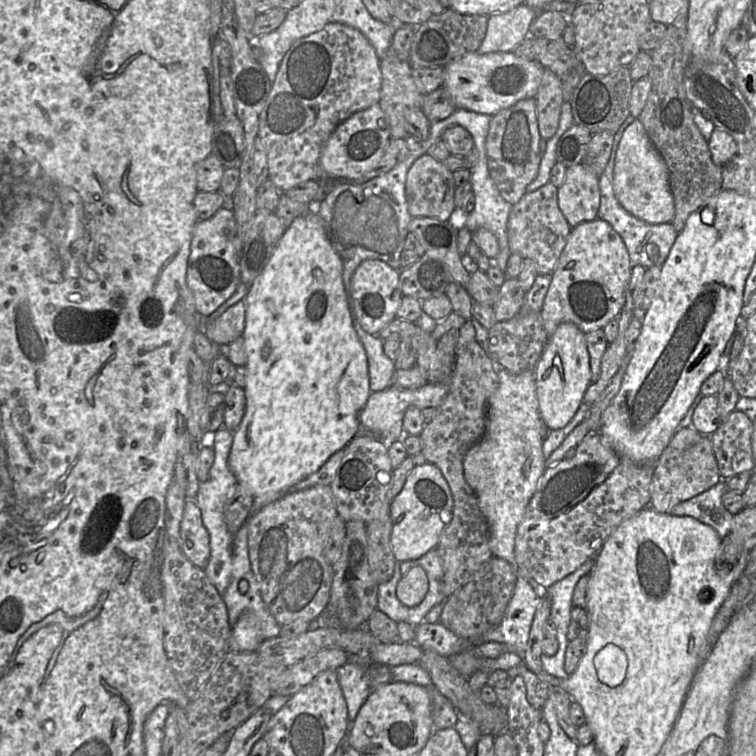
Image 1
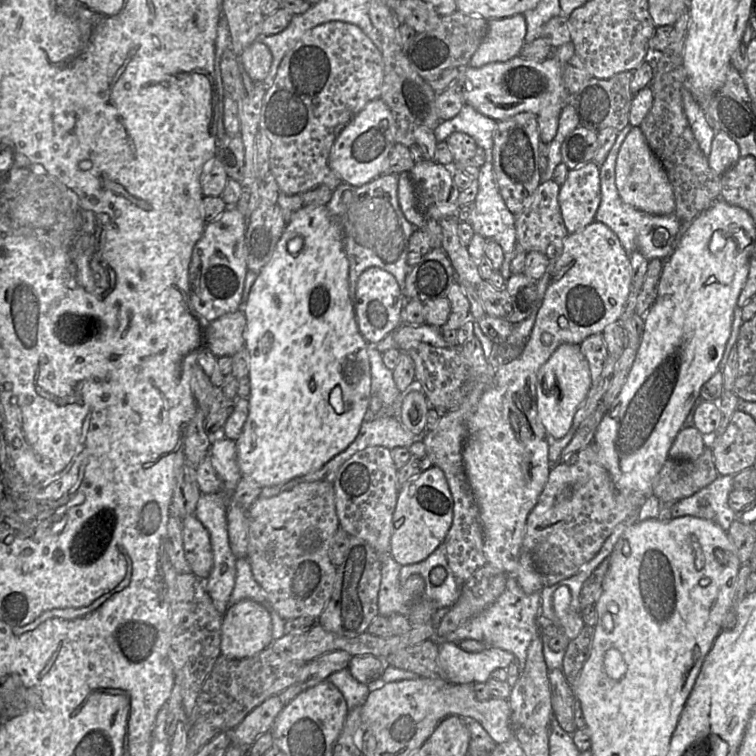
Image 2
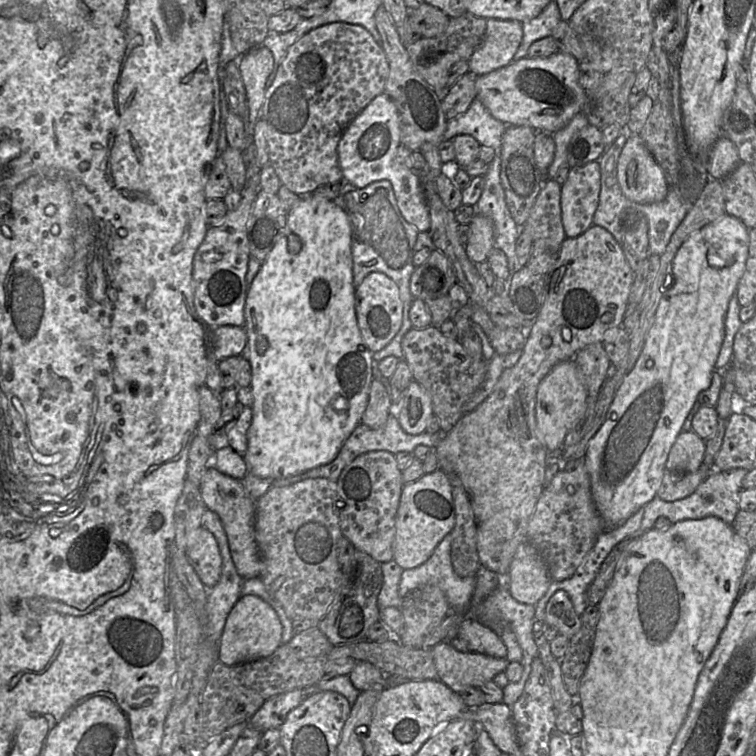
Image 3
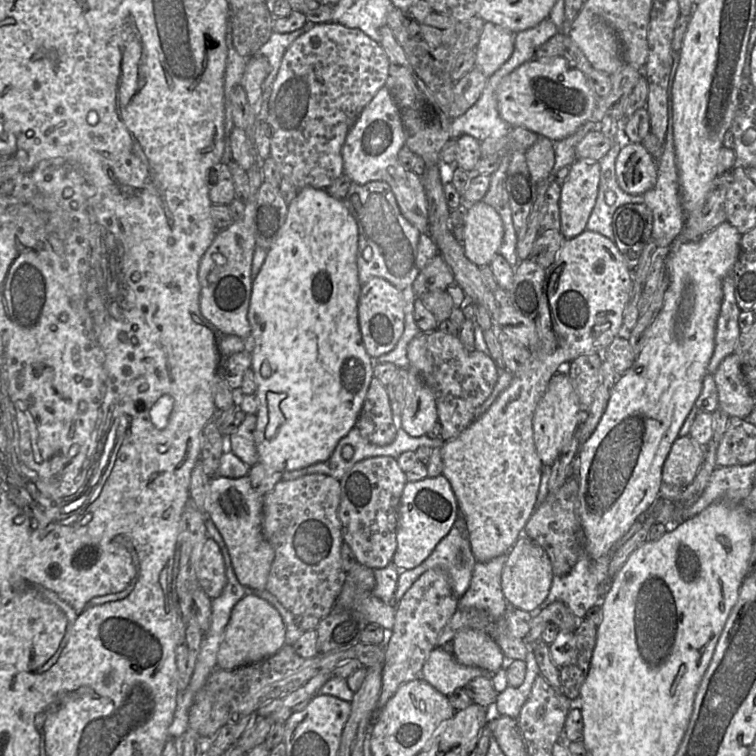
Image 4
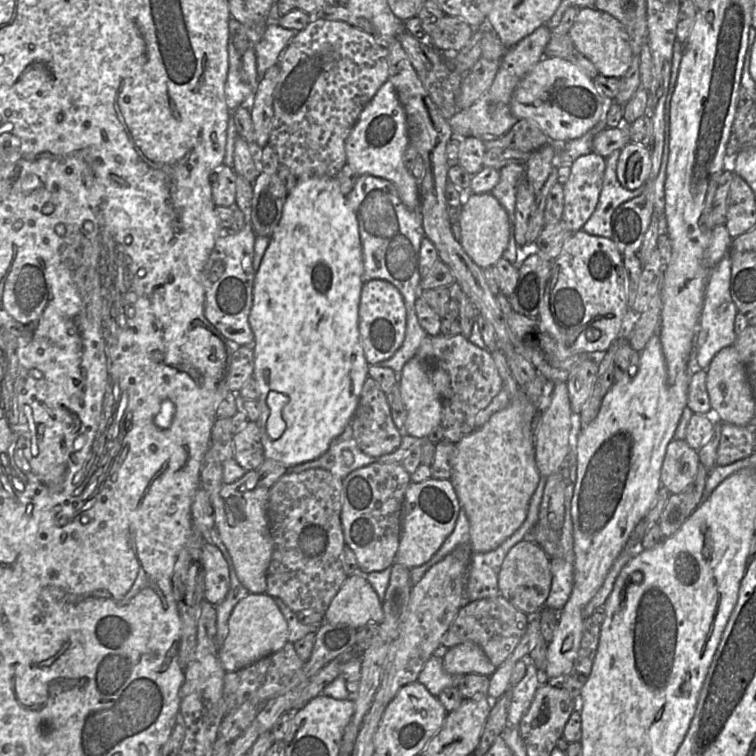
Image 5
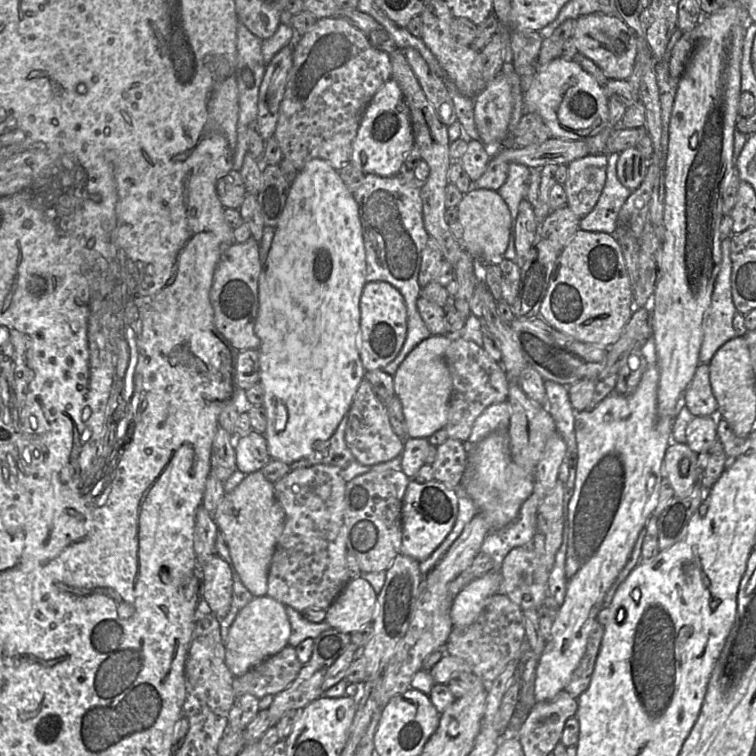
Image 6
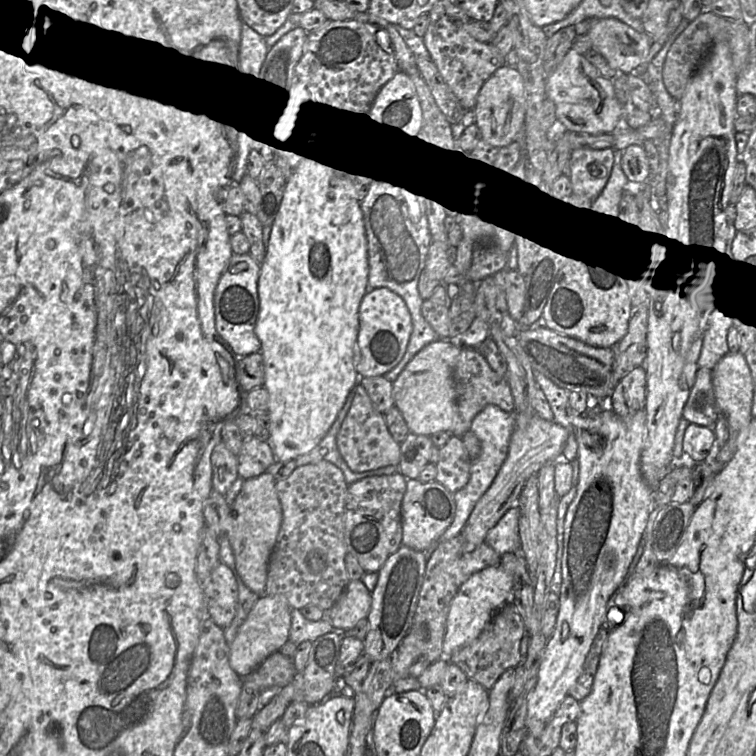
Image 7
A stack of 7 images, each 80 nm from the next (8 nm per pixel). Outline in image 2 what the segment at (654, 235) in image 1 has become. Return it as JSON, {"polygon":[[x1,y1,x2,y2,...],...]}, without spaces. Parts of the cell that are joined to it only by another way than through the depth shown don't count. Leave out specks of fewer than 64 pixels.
{"polygon":[[628,123,619,131,606,159,600,165,601,201,595,215,595,221,607,225,617,235,628,254,639,251,648,261,655,258,665,261,677,245,681,221,675,213,653,215,636,209,621,199,616,187,615,167,618,152,631,128,632,126]]}

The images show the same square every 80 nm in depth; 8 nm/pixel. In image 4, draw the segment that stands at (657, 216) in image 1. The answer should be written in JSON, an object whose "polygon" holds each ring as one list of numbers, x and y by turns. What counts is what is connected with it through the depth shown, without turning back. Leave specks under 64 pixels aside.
{"polygon":[[625,143,615,163,620,188,630,195,643,194,657,182,657,161,642,143]]}

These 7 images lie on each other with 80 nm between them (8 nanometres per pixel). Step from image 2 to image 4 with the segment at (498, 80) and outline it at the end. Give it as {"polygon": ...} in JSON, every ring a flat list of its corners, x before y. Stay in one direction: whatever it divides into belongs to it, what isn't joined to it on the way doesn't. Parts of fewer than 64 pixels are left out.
{"polygon":[[563,56,527,61,505,76,497,88,499,114,511,128,523,127,554,142,589,121,598,99,586,75]]}

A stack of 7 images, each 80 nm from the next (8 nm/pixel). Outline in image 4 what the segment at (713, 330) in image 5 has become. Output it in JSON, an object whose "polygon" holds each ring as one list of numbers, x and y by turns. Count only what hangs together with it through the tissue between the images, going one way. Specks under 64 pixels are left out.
{"polygon":[[732,275,726,276,722,283,723,299,716,323,715,349,709,365,708,374,714,374,725,357,734,353,741,334,738,317,741,310,737,305]]}

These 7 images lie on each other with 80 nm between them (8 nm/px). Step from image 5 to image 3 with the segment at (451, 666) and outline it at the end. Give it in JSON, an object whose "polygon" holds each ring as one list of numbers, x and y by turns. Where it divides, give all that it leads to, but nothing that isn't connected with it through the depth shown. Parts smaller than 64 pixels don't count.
{"polygon":[[463,618,458,628,457,638,467,643,469,652,506,658,507,649,501,638,477,619]]}

